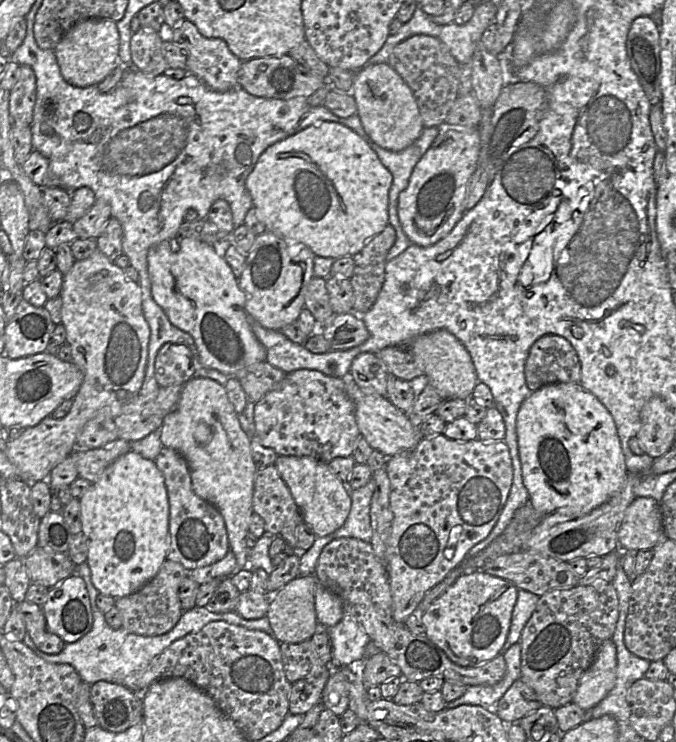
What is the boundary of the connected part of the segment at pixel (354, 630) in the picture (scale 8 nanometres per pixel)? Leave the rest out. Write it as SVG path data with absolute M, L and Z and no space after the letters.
M344 613L342 619L336 625L325 629L330 637L332 646L331 668L362 663L365 648L371 640L352 615Z

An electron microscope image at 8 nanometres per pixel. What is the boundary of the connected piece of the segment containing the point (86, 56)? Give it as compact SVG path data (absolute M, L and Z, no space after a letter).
M85 19L74 25L63 35L54 48L63 78L76 87L97 86L118 65L120 36L116 22L110 19Z

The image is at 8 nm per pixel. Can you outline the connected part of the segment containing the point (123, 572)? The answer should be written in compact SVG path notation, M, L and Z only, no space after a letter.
M131 450L111 463L79 501L92 584L99 593L115 599L138 591L156 576L170 548L169 501L163 473L154 460Z

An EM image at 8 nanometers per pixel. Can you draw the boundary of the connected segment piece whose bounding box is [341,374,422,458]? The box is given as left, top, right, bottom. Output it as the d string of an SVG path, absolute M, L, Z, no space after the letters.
M351 374L341 377L344 381L345 389L355 406L356 422L360 434L367 443L376 451L379 451L387 458L414 448L422 439L418 427L414 426L407 414L384 396L376 393L366 394L355 383Z

